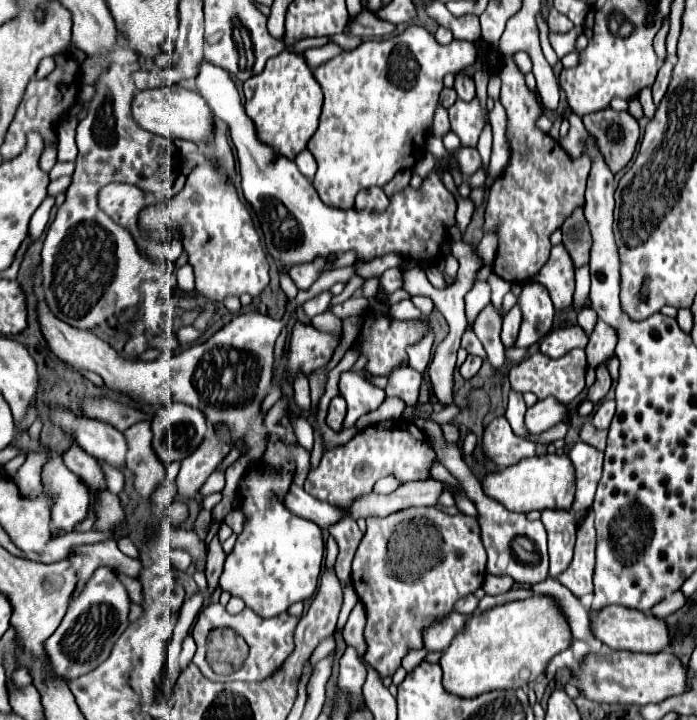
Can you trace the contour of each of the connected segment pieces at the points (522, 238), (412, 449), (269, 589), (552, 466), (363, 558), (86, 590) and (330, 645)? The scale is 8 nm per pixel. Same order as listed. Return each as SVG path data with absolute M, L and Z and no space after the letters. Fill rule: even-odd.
M511 57L503 59L503 67L499 71L499 77L503 81L501 85L501 103L507 109L507 147L509 147L509 163L505 165L501 177L493 183L489 189L487 209L485 209L485 233L497 231L499 233L499 249L495 257L495 273L503 277L509 283L525 283L527 279L533 279L541 267L547 263L551 253L551 233L555 233L565 217L569 217L577 207L585 205L585 183L591 171L591 157L581 155L577 159L571 159L559 142L549 135L545 135L535 123L543 115L543 107L537 99L535 91L529 91L525 85L523 73L517 69Z
M399 419L399 427L395 425L395 421L393 421L393 425L391 425L391 421L383 421L383 423L379 423L379 425L371 425L371 427L367 427L367 429L363 429L363 431L359 431L347 445L341 445L341 447L337 447L337 449L333 449L333 451L327 451L325 455L323 455L323 459L321 459L321 463L319 463L319 467L317 469L313 469L309 475L307 475L307 481L305 481L305 491L311 491L311 495L313 497L317 497L319 501L329 501L329 503L333 503L333 505L347 505L349 501L353 501L353 497L357 497L357 495L361 495L361 493L371 493L371 489L373 489L373 485L381 479L381 477L387 477L387 475L393 475L393 477L397 477L401 483L407 483L407 481L417 481L417 479L429 479L429 471L431 471L431 465L435 463L435 459L437 459L437 455L435 455L435 447L433 447L433 443L431 443L431 439L425 439L425 435L421 435L421 429L419 427L415 427L411 421L403 421L403 419Z
M251 461L239 479L237 495L245 525L233 551L227 555L219 585L235 597L241 597L249 609L261 617L275 617L289 605L309 599L319 583L323 561L323 535L313 521L305 521L285 509L285 495L293 483L295 463L271 467L263 461Z
M541 455L527 457L507 469L499 469L487 473L481 481L481 487L487 497L499 501L505 509L517 513L529 513L533 509L569 509L569 501L573 501L573 465L569 465L567 455Z
M435 507L405 509L405 513L393 513L383 519L369 517L367 531L353 559L353 585L367 613L367 663L373 665L381 673L381 677L393 675L409 649L423 647L423 629L433 619L447 615L453 609L455 601L475 593L483 585L483 579L485 549L481 545L481 531L475 517L467 517L461 513L447 515L443 511L437 511ZM457 551L461 553L461 557L455 555Z
M99 567L91 575L91 579L83 585L81 595L73 597L63 617L57 633L47 641L47 653L55 673L63 679L77 679L93 669L97 669L111 653L113 643L127 629L127 613L129 613L129 597L125 587L115 577L115 571L109 567Z
M333 633L331 636L323 640L315 649L315 651L312 653L310 657L312 670L314 669L317 661L325 658L331 651L334 650L334 648L335 648L335 637Z

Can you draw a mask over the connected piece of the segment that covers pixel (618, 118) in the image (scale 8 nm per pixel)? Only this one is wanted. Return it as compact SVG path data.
M611 107L583 117L585 129L595 137L611 173L619 173L633 157L639 141L639 123L627 111L613 111Z

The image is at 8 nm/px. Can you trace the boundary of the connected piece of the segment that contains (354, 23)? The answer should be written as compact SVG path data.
M363 9L355 19L349 17L347 21L347 27L345 27L351 35L363 35L363 37L383 37L383 35L389 35L395 31L395 25L387 23L387 21L381 21L379 17L373 17L371 11Z

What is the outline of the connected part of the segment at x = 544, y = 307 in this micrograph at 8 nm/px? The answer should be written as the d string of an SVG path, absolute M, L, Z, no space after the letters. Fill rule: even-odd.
M527 283L523 285L521 295L517 297L517 305L521 307L523 321L521 331L515 341L515 347L525 347L537 343L545 333L549 333L553 323L553 303L549 299L549 293L539 283Z

